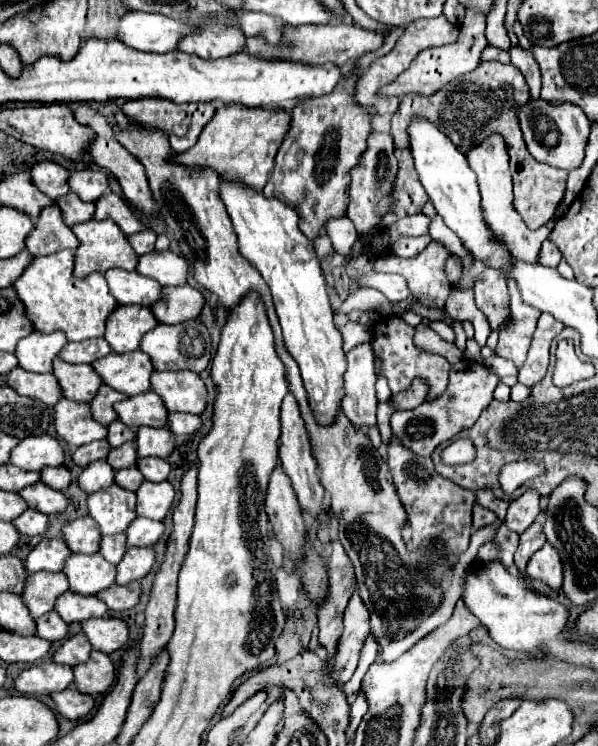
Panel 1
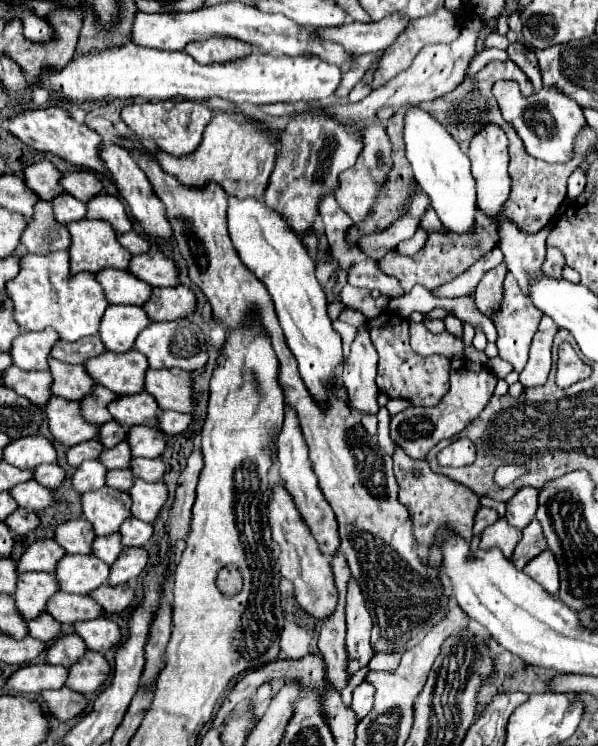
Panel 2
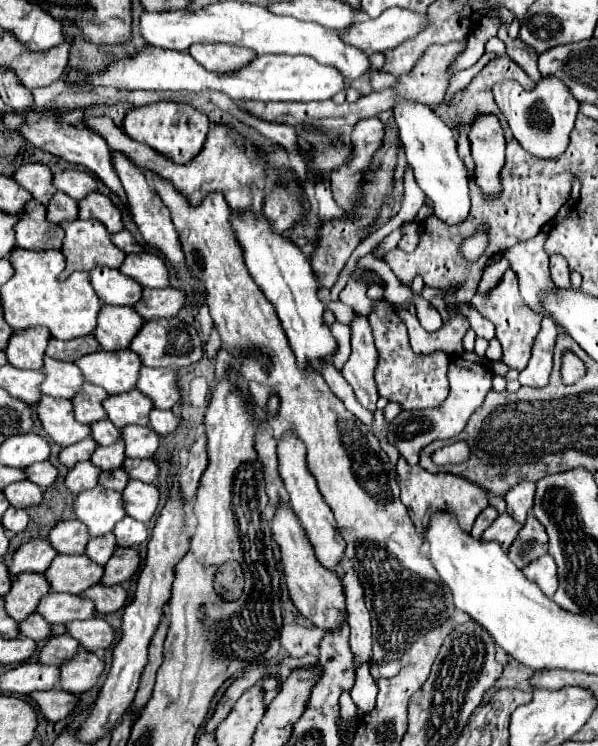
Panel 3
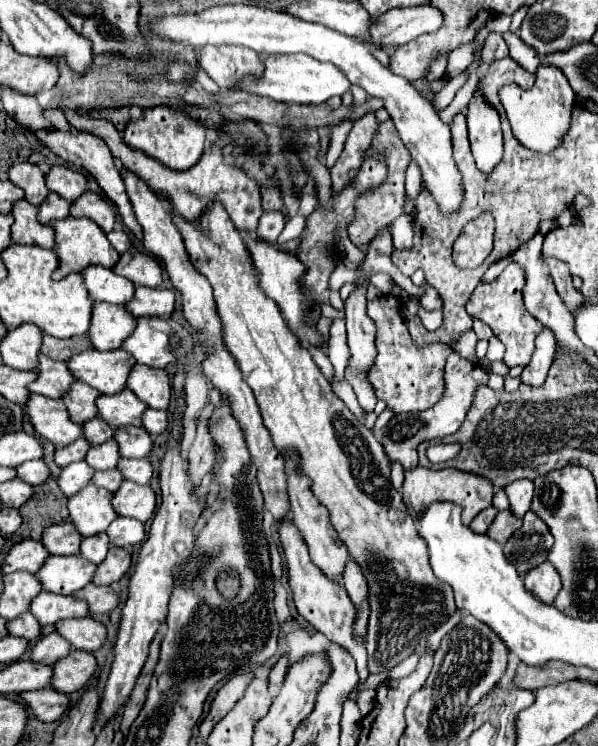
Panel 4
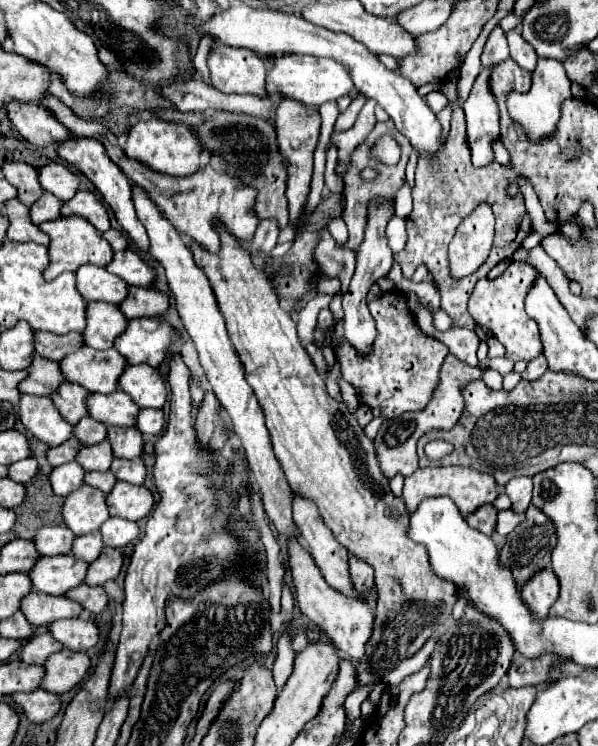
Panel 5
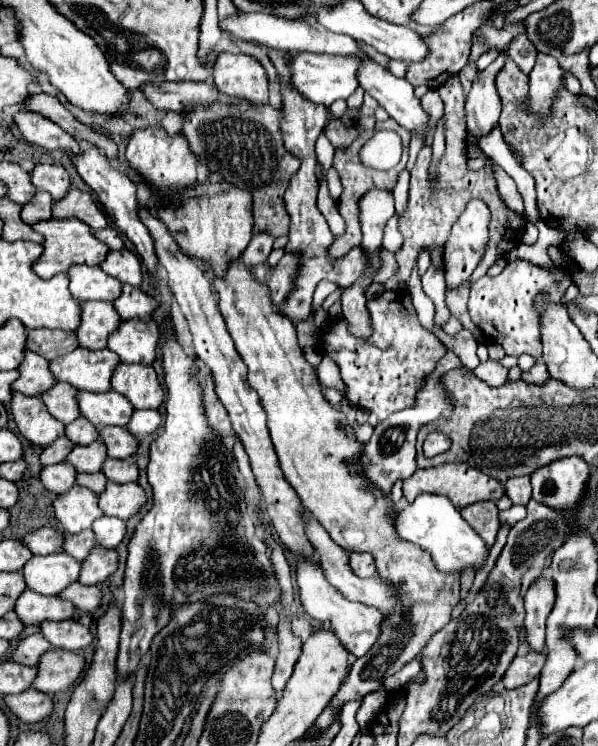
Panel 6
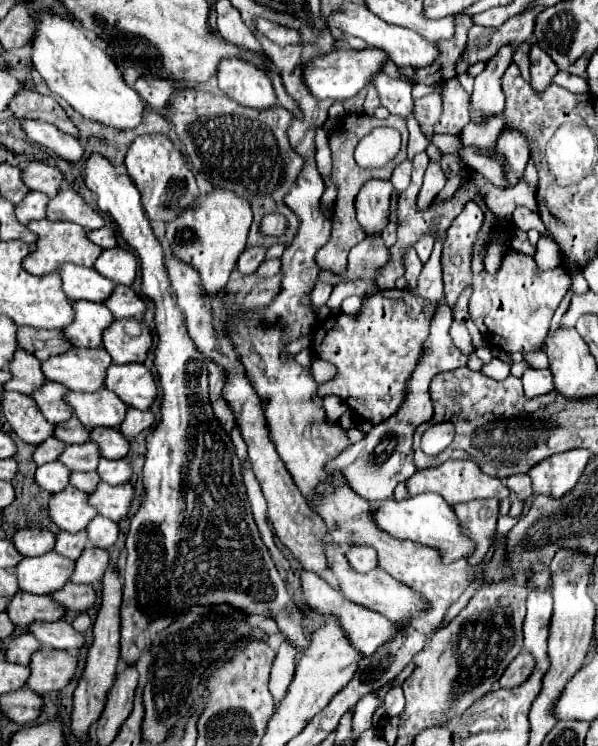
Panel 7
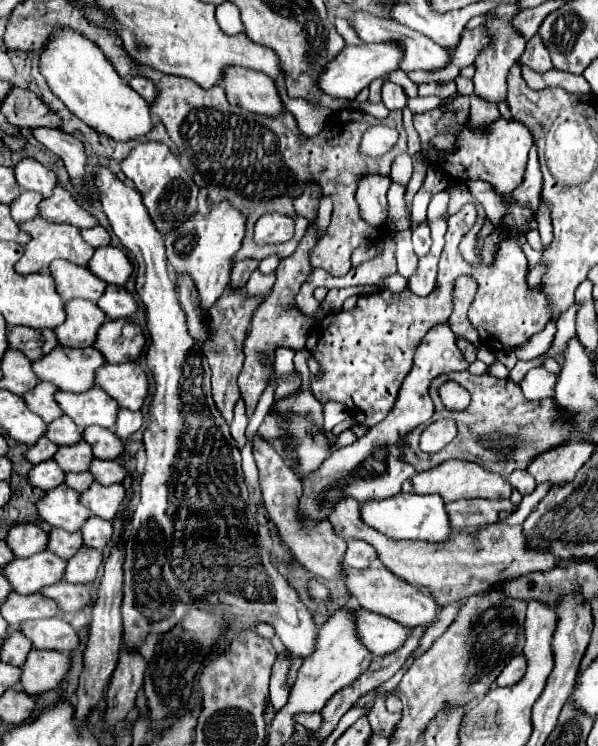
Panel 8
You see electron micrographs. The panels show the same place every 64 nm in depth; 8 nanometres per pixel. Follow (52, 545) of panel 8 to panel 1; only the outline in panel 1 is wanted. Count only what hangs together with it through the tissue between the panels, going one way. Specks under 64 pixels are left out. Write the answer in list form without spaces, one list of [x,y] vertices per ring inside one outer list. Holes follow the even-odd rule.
[[[116,534],[116,536],[102,536],[100,540],[100,554],[112,562],[118,564],[122,560],[126,552],[126,536],[124,534]]]

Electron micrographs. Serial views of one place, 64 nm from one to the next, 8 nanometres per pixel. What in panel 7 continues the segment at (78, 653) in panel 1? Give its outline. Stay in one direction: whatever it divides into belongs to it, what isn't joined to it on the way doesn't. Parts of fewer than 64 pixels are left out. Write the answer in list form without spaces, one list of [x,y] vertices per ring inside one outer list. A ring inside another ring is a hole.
[[[20,634],[14,636],[6,648],[6,660],[12,664],[22,664],[26,666],[30,662],[32,652],[36,652],[40,648],[40,644],[36,642],[36,638],[32,634]]]

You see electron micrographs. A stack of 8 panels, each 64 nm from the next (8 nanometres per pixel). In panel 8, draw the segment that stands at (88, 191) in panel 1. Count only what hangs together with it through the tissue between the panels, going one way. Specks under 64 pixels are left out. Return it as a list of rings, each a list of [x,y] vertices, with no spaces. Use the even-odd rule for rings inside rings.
[[[24,158],[14,166],[16,182],[22,190],[34,190],[40,192],[44,198],[48,198],[56,186],[56,174],[52,170],[46,170],[38,160]]]

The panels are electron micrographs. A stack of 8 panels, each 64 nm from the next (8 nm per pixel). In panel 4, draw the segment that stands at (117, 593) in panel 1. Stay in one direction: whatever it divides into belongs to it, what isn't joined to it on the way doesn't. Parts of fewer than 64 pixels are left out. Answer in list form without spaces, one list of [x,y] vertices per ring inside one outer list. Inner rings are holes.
[[[88,584],[88,588],[84,588],[80,592],[74,592],[72,596],[78,598],[78,600],[88,602],[88,608],[90,608],[92,614],[110,612],[118,604],[118,594],[114,594],[110,586],[94,586],[94,584]]]

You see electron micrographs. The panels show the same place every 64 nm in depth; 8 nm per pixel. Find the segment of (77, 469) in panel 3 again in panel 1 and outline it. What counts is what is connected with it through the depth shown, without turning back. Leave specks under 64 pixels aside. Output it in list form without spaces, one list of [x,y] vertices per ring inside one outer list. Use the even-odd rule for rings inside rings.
[[[96,460],[92,464],[88,464],[88,468],[84,468],[78,476],[78,486],[84,492],[98,492],[104,490],[108,486],[112,486],[114,482],[114,470],[108,466],[106,460]]]

